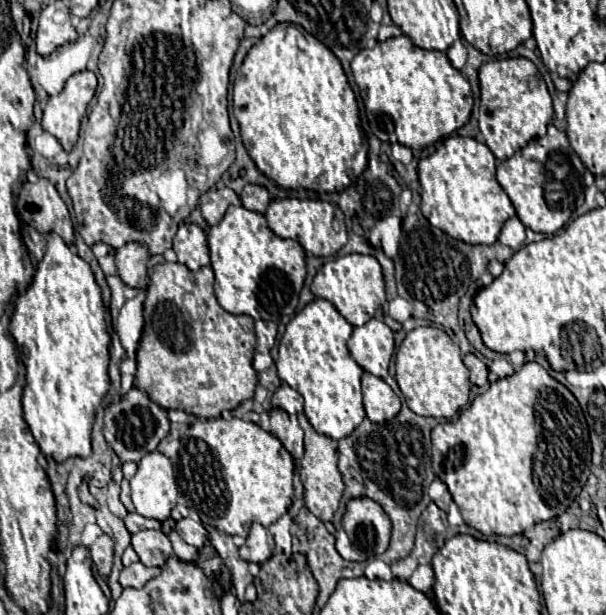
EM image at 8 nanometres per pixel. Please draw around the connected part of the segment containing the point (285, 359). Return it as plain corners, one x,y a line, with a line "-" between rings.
313,299
289,321
279,343
279,359
275,363
279,377
303,395
305,417
313,429
333,439
347,437
365,419
361,403
363,369
347,349
351,331
353,325
335,309
331,301

